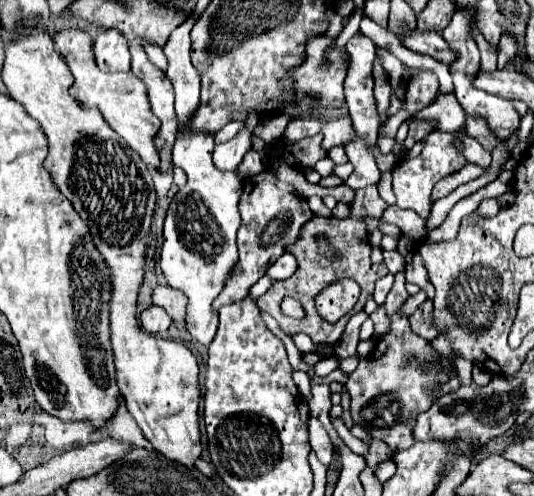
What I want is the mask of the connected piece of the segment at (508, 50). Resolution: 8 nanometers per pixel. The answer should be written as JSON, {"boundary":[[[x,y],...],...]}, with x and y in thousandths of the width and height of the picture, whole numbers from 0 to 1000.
{"boundary":[[[944,67],[933,89],[934,107],[931,117],[931,139],[946,137],[957,119],[970,105],[964,81],[951,67]]]}

